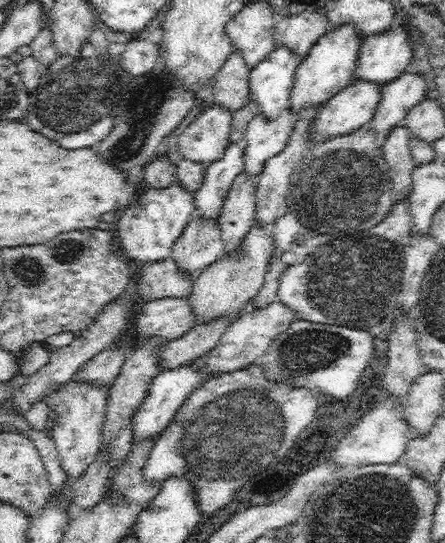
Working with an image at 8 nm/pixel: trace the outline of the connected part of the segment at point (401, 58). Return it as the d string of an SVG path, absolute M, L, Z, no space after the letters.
M399 26L392 33L389 30L362 39L355 70L356 79L382 86L395 81L403 71L411 68L411 28Z

